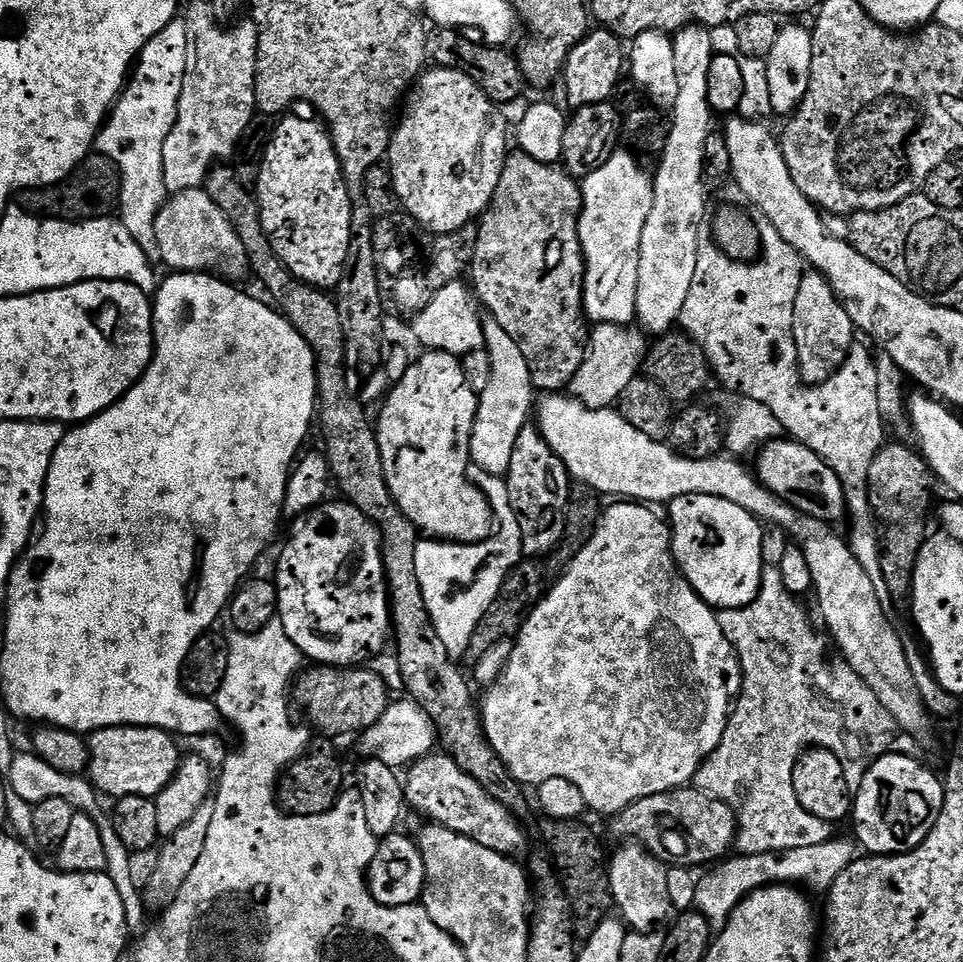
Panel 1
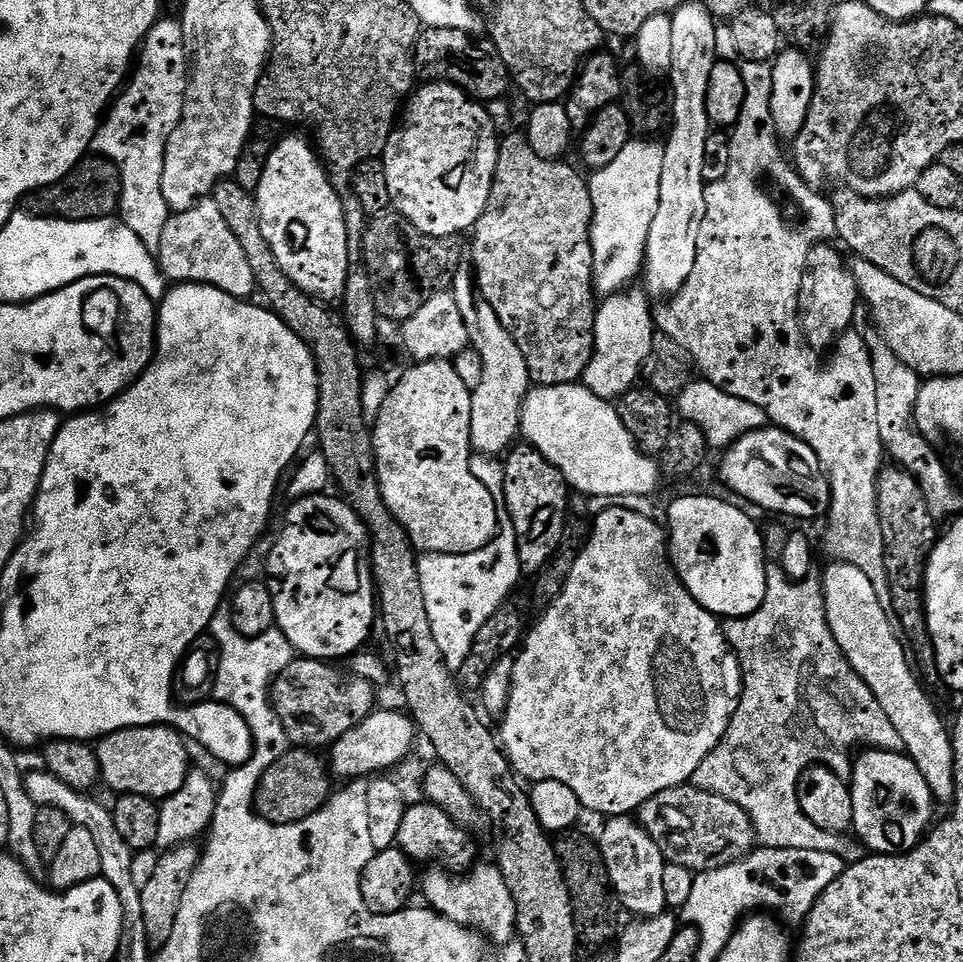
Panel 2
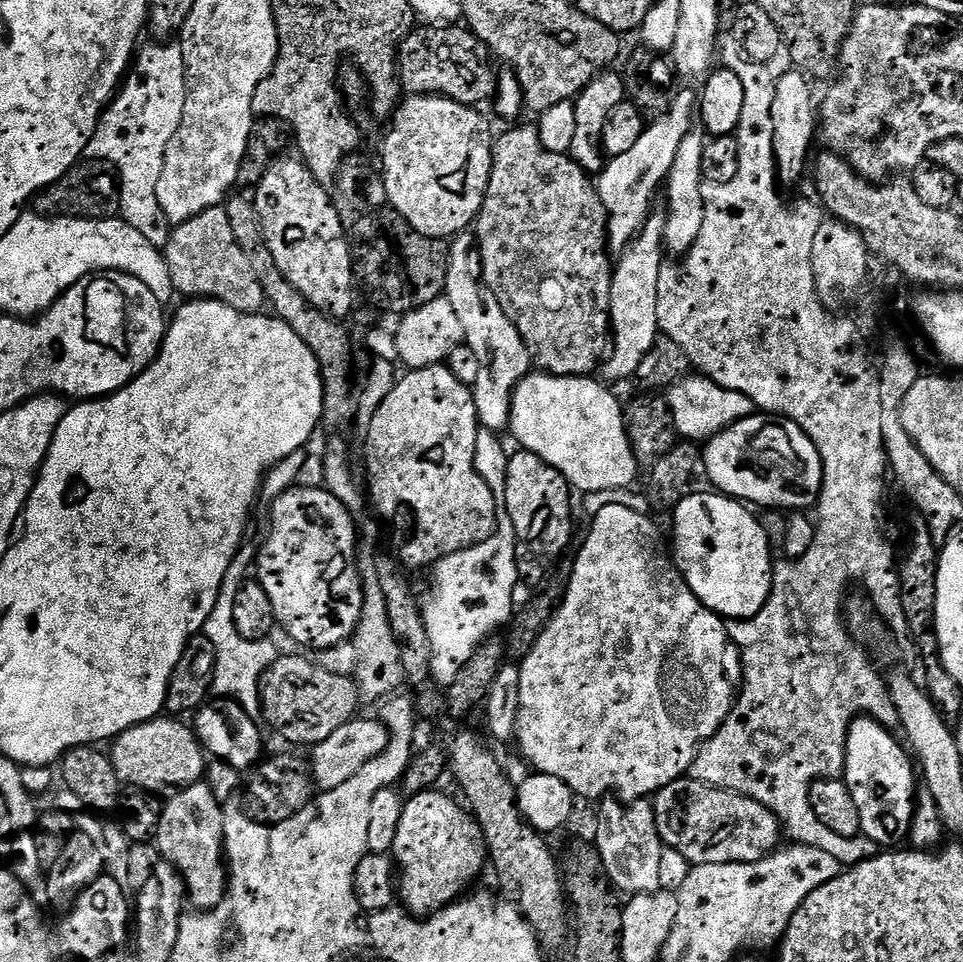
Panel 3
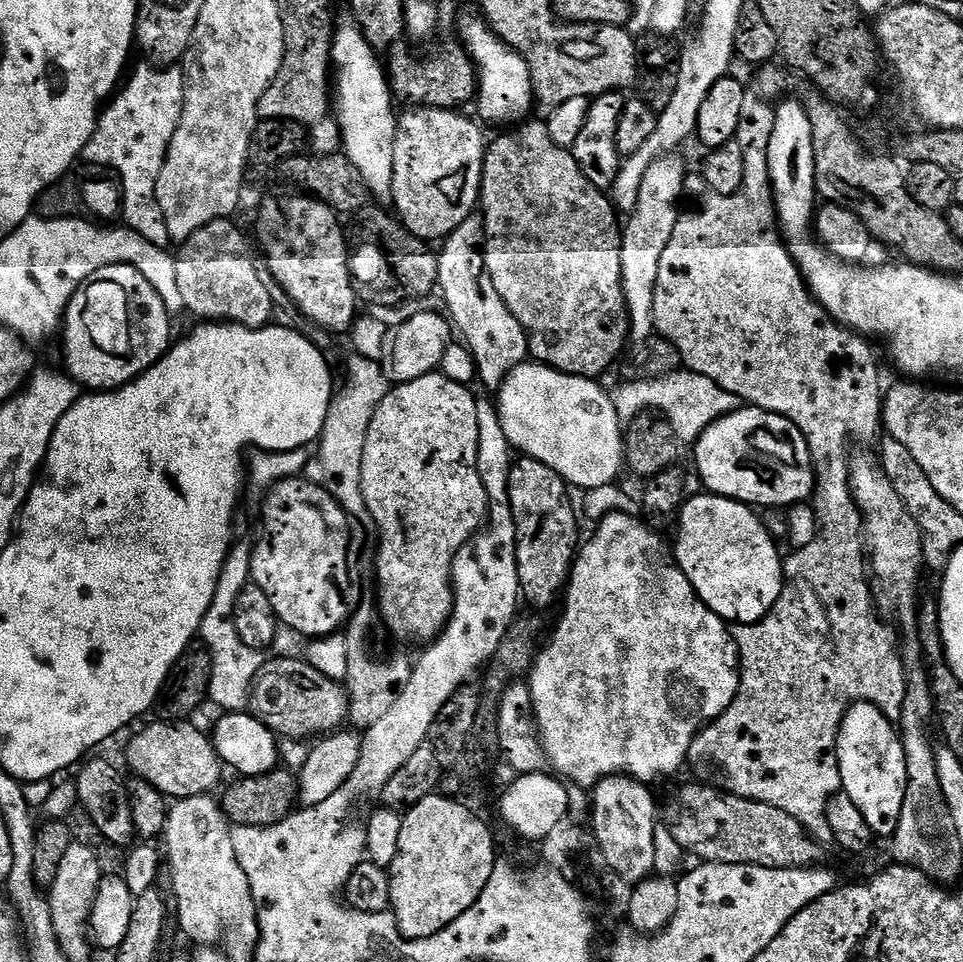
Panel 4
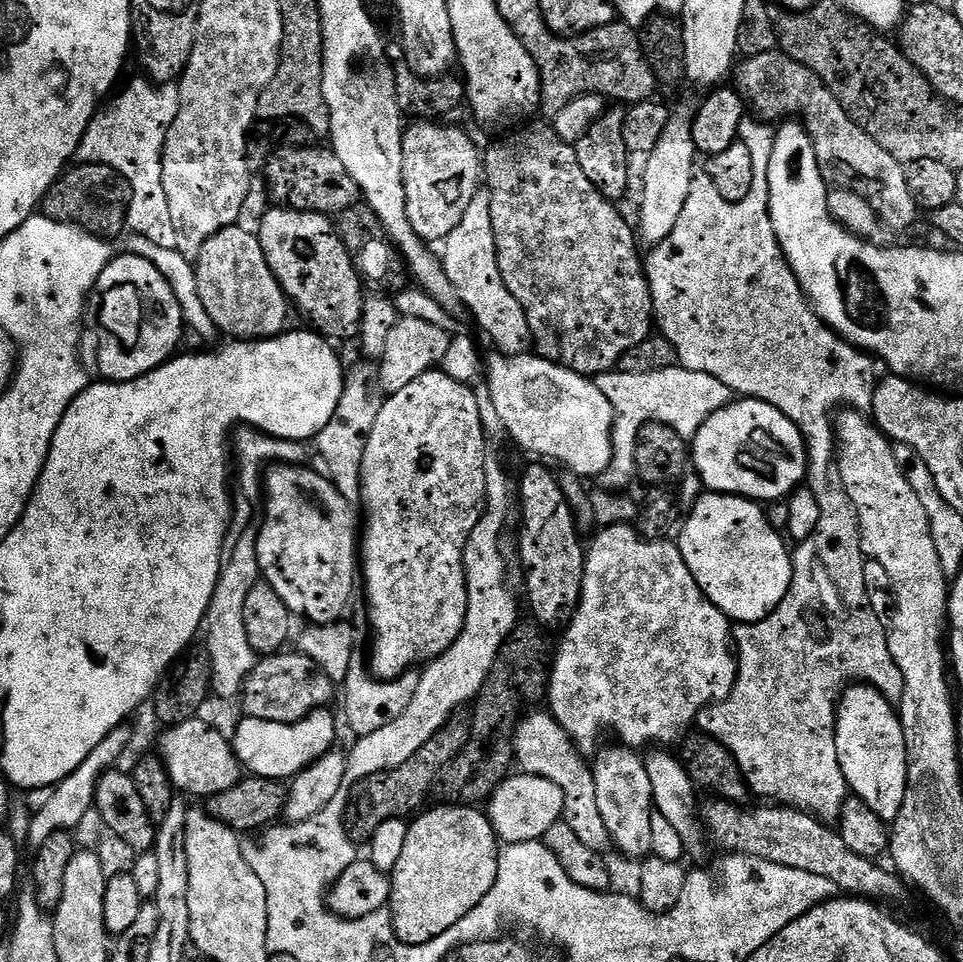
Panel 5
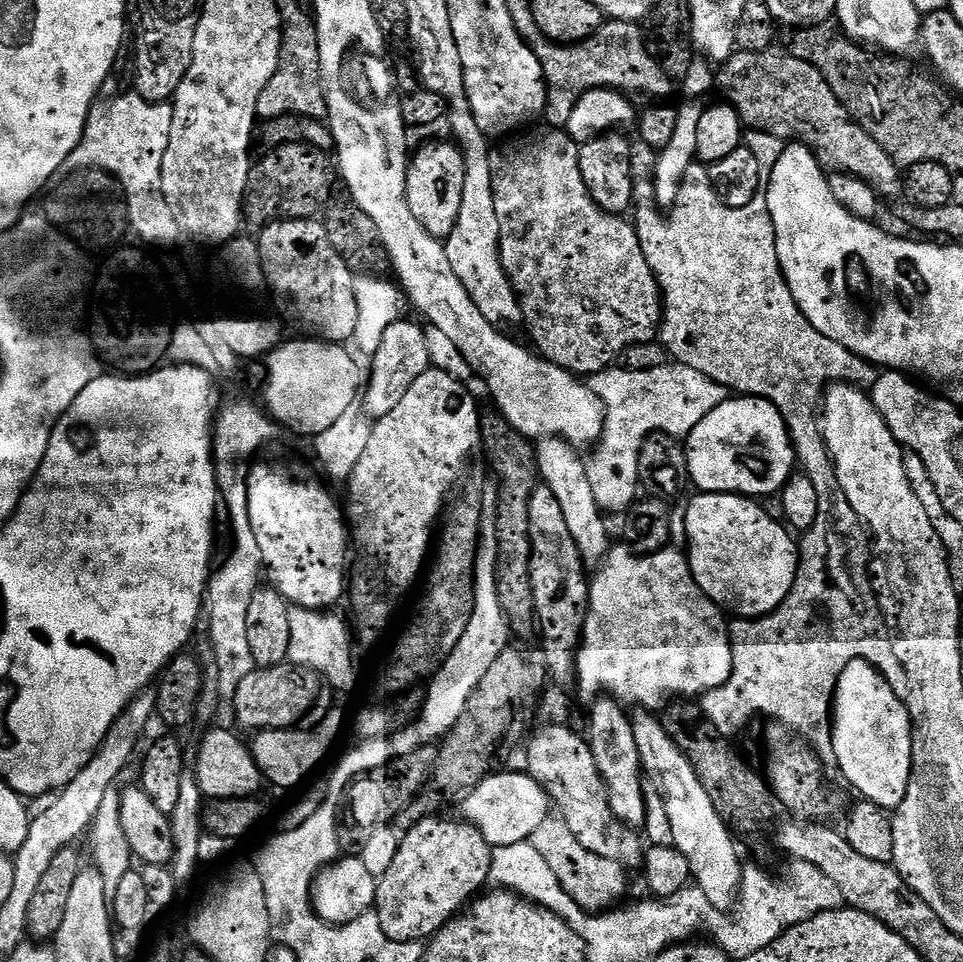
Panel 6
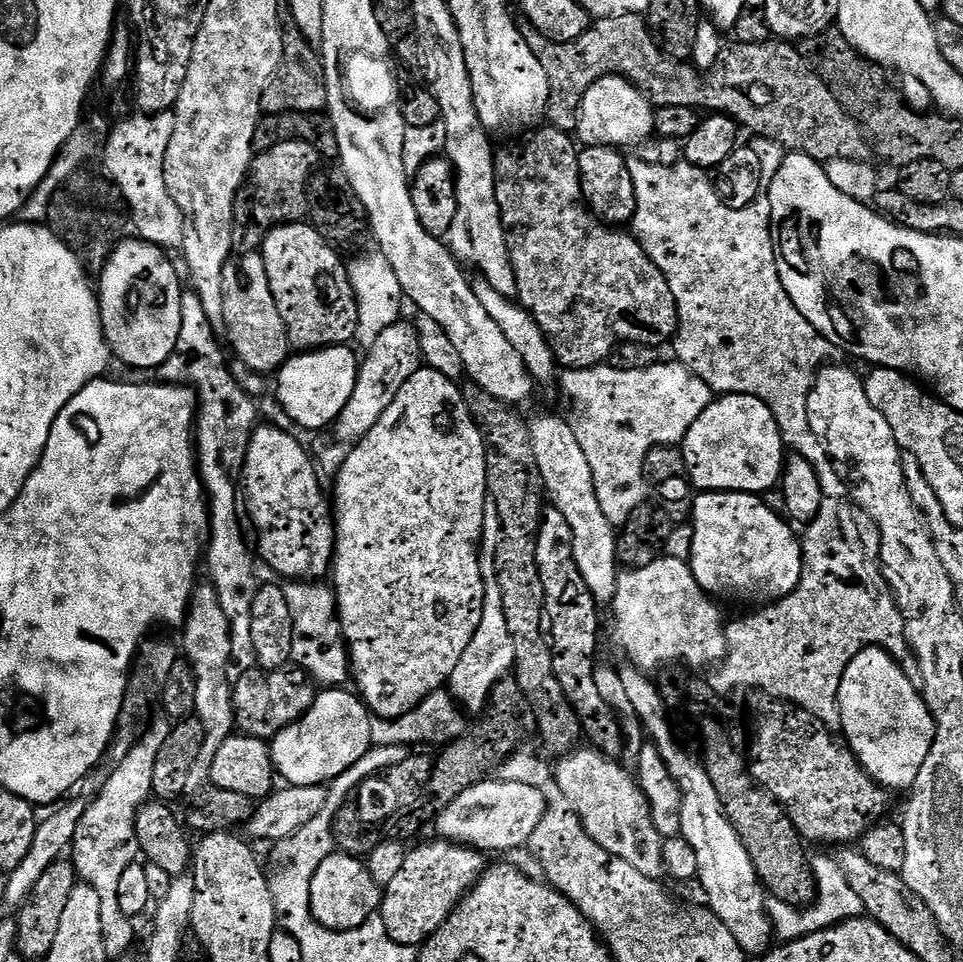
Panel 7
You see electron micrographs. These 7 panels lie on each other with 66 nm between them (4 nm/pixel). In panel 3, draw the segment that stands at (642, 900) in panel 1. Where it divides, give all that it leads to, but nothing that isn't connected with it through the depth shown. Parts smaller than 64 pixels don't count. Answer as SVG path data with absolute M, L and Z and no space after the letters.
M606 798L601 801L599 808L594 843L602 855L607 876L617 891L630 896L659 891L659 871L664 845L657 834L652 804L647 799L621 802Z

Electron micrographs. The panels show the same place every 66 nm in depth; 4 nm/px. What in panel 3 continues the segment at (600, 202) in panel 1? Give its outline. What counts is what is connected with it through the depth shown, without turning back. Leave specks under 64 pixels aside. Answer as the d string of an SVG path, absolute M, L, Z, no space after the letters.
M684 90L677 91L672 97L672 105L670 110L662 118L651 121L645 127L642 138L638 138L638 142L630 150L626 150L626 154L618 154L611 157L604 165L604 171L599 173L598 187L600 197L602 198L602 206L606 206L606 214L608 215L608 246L613 253L619 254L627 248L628 243L640 233L640 228L647 222L650 213L653 211L652 199L661 191L662 185L667 181L668 172L674 166L675 154L678 153L678 146L682 140L686 138L688 132L694 126L694 96Z

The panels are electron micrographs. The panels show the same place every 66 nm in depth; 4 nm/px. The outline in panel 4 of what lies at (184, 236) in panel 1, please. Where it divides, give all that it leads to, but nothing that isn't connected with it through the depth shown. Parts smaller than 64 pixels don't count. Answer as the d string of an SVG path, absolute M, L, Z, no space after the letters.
M231 219L210 222L179 245L180 252L177 251L175 257L184 307L204 322L269 327L273 323L272 288L262 268L260 273L259 266L252 261L247 238L240 233L239 226L232 223Z

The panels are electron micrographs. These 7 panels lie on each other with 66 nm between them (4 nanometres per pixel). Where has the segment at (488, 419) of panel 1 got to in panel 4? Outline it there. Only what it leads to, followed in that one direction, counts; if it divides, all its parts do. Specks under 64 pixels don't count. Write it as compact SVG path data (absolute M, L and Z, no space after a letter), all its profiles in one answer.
M473 214L466 218L466 222L462 222L462 226L458 226L443 241L444 253L439 253L440 262L440 283L438 292L444 295L444 304L447 315L450 317L451 323L454 325L455 331L462 335L463 343L472 349L472 357L476 360L476 370L478 373L479 383L485 384L486 387L492 388L488 390L499 389L504 379L511 374L520 364L525 363L529 359L528 350L528 333L524 331L524 327L518 322L518 318L514 318L514 314L510 312L506 306L506 302L498 294L498 290L494 290L494 282L486 275L484 271L484 217L480 214Z

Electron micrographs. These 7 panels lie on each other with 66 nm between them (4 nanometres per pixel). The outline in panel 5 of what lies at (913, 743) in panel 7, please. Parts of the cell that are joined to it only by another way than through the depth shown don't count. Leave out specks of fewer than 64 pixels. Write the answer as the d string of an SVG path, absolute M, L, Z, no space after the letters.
M869 684L851 685L838 705L836 740L838 762L849 789L870 806L878 818L895 822L900 817L908 789L908 751L893 701Z

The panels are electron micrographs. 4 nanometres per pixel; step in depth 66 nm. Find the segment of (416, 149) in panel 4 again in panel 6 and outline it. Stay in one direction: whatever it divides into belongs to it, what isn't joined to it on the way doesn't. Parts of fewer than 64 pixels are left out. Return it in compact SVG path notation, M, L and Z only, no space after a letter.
M455 143L428 144L411 153L406 178L406 198L410 202L410 211L429 234L437 238L447 238L458 222L458 210L462 210L462 186L466 186L466 162L464 153Z

